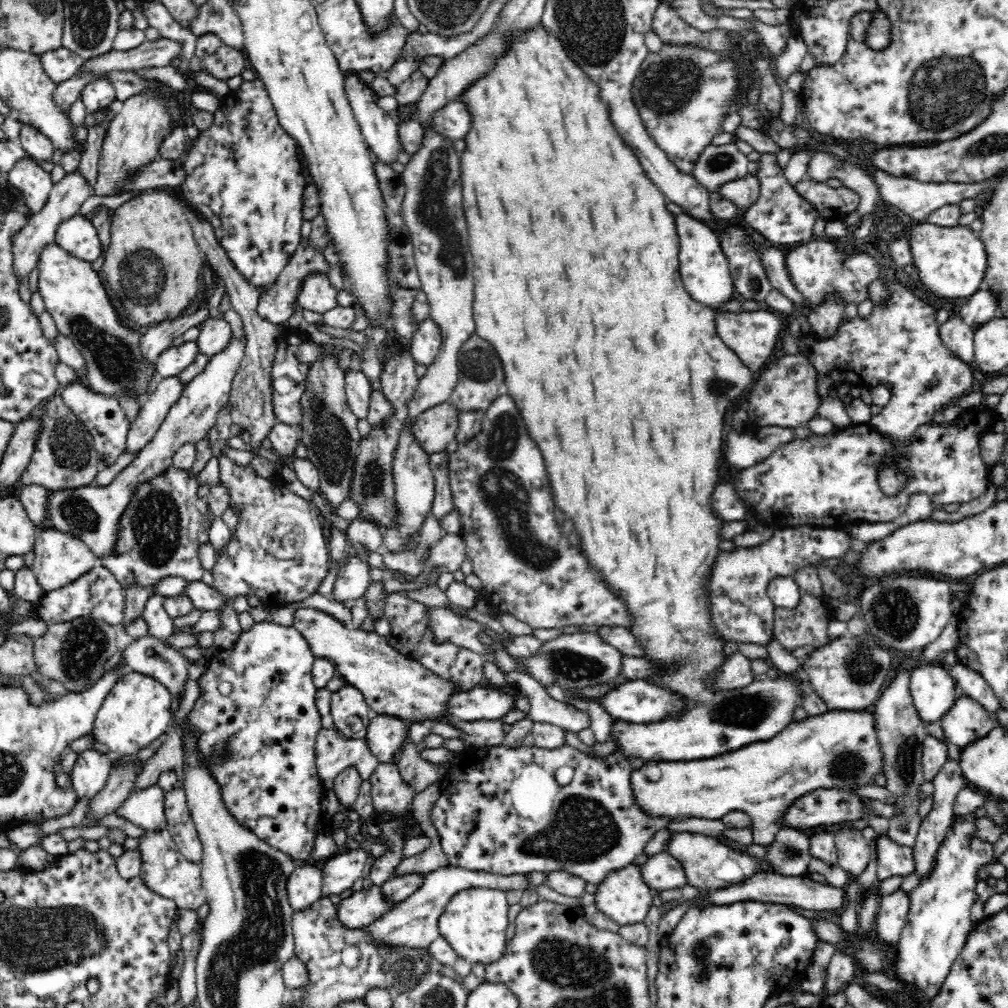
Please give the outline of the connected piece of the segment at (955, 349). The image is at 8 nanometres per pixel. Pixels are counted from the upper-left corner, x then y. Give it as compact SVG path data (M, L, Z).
M959 317L949 318L939 326L939 335L944 346L956 357L976 368L973 334L975 330Z

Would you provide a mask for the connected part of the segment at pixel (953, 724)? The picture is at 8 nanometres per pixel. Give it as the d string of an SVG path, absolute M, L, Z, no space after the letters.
M958 696L952 708L941 718L944 736L960 749L984 738L999 725L992 713L967 696Z

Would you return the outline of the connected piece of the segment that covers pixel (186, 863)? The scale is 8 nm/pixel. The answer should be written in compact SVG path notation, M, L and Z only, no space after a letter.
M146 830L140 838L138 852L142 857L140 877L144 879L146 886L168 899L172 899L177 908L186 910L198 910L206 904L205 890L201 879L201 864L190 862L180 851L172 835L167 830L154 832Z

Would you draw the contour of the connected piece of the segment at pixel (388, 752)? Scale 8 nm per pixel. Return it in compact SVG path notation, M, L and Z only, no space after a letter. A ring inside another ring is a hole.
M374 714L368 724L366 742L380 763L394 763L409 738L406 726L392 715Z

